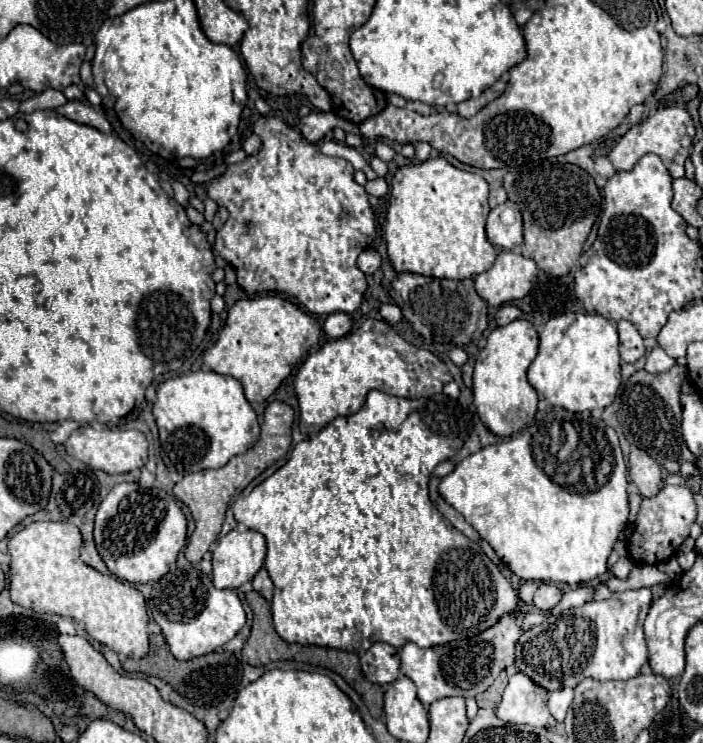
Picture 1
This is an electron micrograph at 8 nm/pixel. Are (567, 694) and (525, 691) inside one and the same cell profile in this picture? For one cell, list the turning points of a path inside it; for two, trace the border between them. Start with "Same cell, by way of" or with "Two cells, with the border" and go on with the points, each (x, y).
Two cells, with the border (549, 692), (547, 706), (549, 707), (549, 712), (552, 714), (552, 717), (554, 717), (554, 719), (557, 721), (558, 726)

